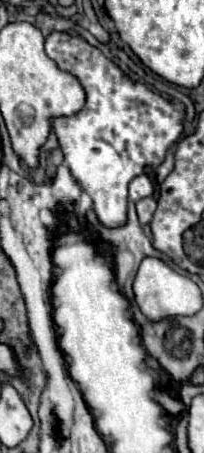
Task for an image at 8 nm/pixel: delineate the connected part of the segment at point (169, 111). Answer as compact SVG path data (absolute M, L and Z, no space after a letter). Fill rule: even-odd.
M52 33L46 39L46 55L62 71L74 75L86 91L86 105L78 113L54 117L52 121L64 161L82 189L92 197L100 223L118 227L126 221L130 181L142 175L146 167L162 165L168 147L182 135L184 111L178 111L176 105L148 91L144 85L132 83L114 61L80 37Z

